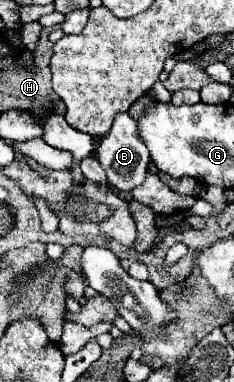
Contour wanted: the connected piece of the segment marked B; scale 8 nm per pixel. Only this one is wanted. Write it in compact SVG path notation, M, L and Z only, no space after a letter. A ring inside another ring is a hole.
M123 111L121 115L117 115L109 135L101 137L97 147L97 161L105 169L107 181L119 191L127 193L139 183L143 183L147 173L147 163L149 163L149 149L145 147L145 143L141 143L141 137L137 135L137 119L129 111Z

